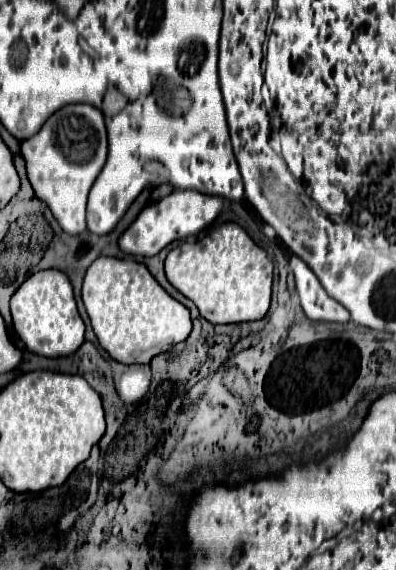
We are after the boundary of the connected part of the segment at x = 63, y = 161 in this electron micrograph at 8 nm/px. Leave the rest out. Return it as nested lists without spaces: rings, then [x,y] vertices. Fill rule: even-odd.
[[[66,105],[56,111],[44,127],[30,139],[22,141],[22,157],[26,161],[28,179],[34,193],[44,201],[60,227],[68,235],[86,231],[86,199],[88,191],[102,171],[108,155],[108,139],[104,115],[92,105]]]

